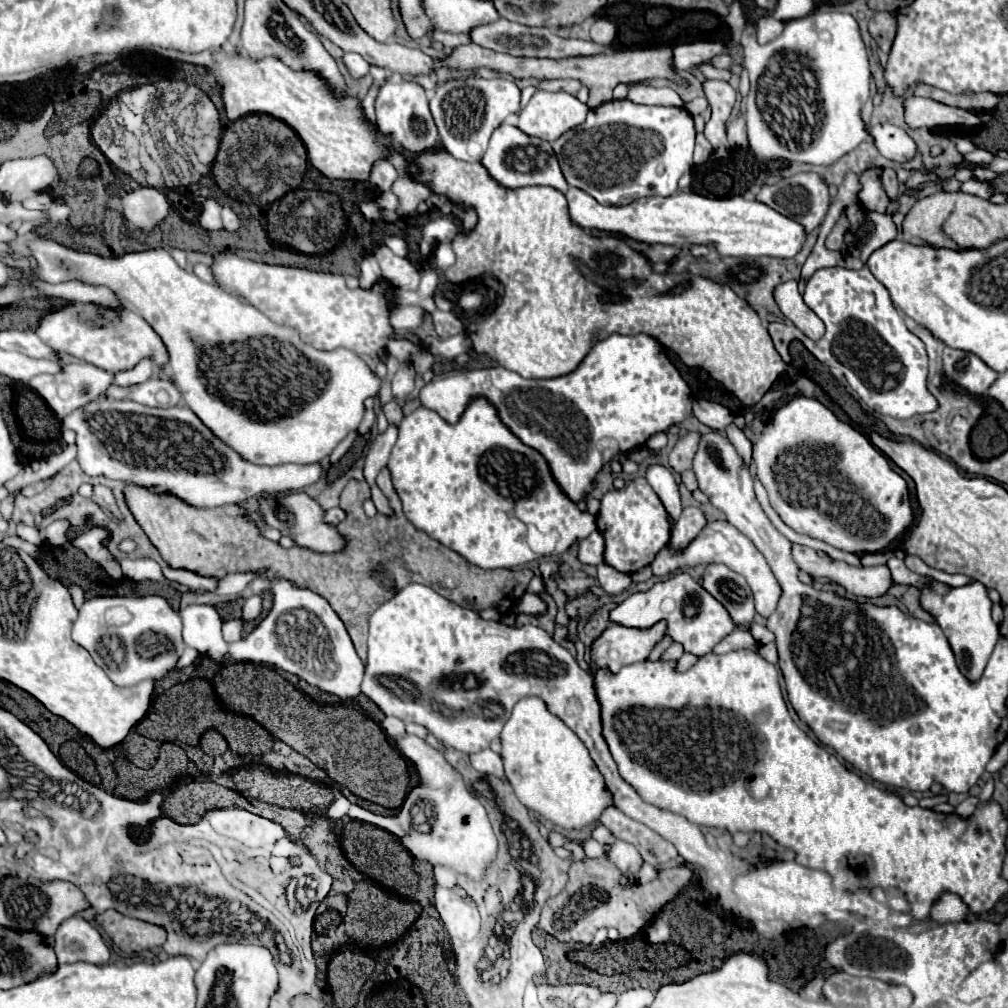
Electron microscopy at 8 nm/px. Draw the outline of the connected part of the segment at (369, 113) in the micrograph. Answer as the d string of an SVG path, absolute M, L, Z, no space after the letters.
M377 83L371 85L367 97L361 101L361 111L363 111L363 115L365 115L365 121L371 123L371 125L377 123L377 121L375 121L375 97L377 97Z

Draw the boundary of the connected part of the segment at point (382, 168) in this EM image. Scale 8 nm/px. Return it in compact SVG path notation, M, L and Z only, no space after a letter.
M377 159L373 163L373 169L371 169L371 185L381 189L381 191L389 191L389 187L393 185L393 181L397 179L397 171L395 167L387 161L387 159Z

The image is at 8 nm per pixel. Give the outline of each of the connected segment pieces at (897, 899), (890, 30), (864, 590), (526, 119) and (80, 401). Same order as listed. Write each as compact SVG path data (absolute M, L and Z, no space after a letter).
M889 895L889 907L891 907L891 911L895 911L895 913L907 913L907 911L909 911L909 903L907 903L907 899L901 897L901 895Z
M889 11L875 13L875 17L869 21L869 33L877 45L891 45L895 39L895 29L895 15Z
M793 545L793 559L799 569L807 571L813 579L827 577L833 583L841 585L847 593L875 599L885 595L893 587L891 571L887 565L877 567L853 567L845 561L835 561L823 555L817 555L813 549L803 545Z
M537 91L525 109L521 109L517 127L529 135L553 143L569 129L585 121L589 107L569 93Z
M79 361L79 363L63 365L59 373L53 373L53 375L47 373L47 375L33 377L29 381L29 387L47 401L47 405L57 413L59 419L63 419L63 417L71 415L75 409L81 409L93 401L99 401L111 383L113 383L113 373L99 369L87 361Z

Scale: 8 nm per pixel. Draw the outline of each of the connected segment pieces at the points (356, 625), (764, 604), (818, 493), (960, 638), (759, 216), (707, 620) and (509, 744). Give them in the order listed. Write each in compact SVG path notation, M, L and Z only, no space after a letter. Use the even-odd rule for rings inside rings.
M387 467L381 469L381 491L389 497L389 503L397 513L395 517L367 517L363 511L363 501L369 497L369 483L365 479L349 479L341 495L341 507L347 511L347 519L339 525L339 531L349 539L349 545L339 555L321 555L299 547L283 549L277 543L263 539L259 529L243 517L243 509L237 505L195 509L177 497L157 495L135 485L125 487L125 499L137 523L143 527L151 543L159 549L161 557L171 567L195 569L197 573L213 575L217 579L231 571L265 569L265 577L269 579L279 575L327 597L331 607L345 623L363 663L367 659L367 629L371 613L409 583L423 583L449 601L469 609L493 607L499 613L509 613L515 607L517 571L481 569L471 565L459 553L447 549L425 531L417 529L411 521L407 521L407 517L403 517L401 501ZM385 545L393 545L393 549L385 549Z
M709 521L703 531L699 533L697 539L693 539L689 543L689 547L685 551L673 551L669 547L661 549L657 553L657 557L653 559L651 563L651 569L655 575L669 575L671 571L675 571L677 567L693 567L693 565L699 565L699 563L723 563L727 565L729 569L733 569L735 573L743 575L753 591L753 597L755 597L755 611L763 617L769 617L775 607L777 607L777 601L781 597L781 585L779 581L775 579L771 567L767 565L765 557L759 553L759 549L753 545L753 541L749 537L745 537L741 531L737 531L731 523L727 521Z
M793 397L783 405L765 427L753 451L757 479L763 483L771 507L785 525L797 533L821 539L849 553L879 553L897 539L913 521L909 489L905 479L889 467L887 457L875 449L865 435L851 425L841 423L817 399Z
M933 581L931 589L923 589L921 591L921 605L937 617L939 627L943 629L943 633L947 635L951 649L955 653L959 671L971 681L979 681L989 655L999 639L999 631L997 631L997 623L991 619L991 599L987 597L987 589L981 583L973 583L967 587L949 587L943 583Z
M569 187L569 217L581 229L597 229L619 233L641 243L661 245L709 245L721 255L733 257L793 257L803 245L803 227L793 219L773 211L759 201L747 201L744 196L729 199L709 199L695 193L673 193L669 197L643 197L629 205L613 207L597 203L589 193Z
M689 573L671 575L669 579L655 583L649 591L629 595L623 603L609 611L609 621L635 629L651 629L655 623L667 621L665 635L697 657L711 653L713 647L735 629L735 623L723 605L719 605L719 601L715 601L715 597L711 597Z
M527 697L513 707L501 733L501 743L505 775L519 801L555 825L563 829L595 825L601 811L613 803L603 775L591 761L587 747L563 725L563 721L551 715L537 697Z

